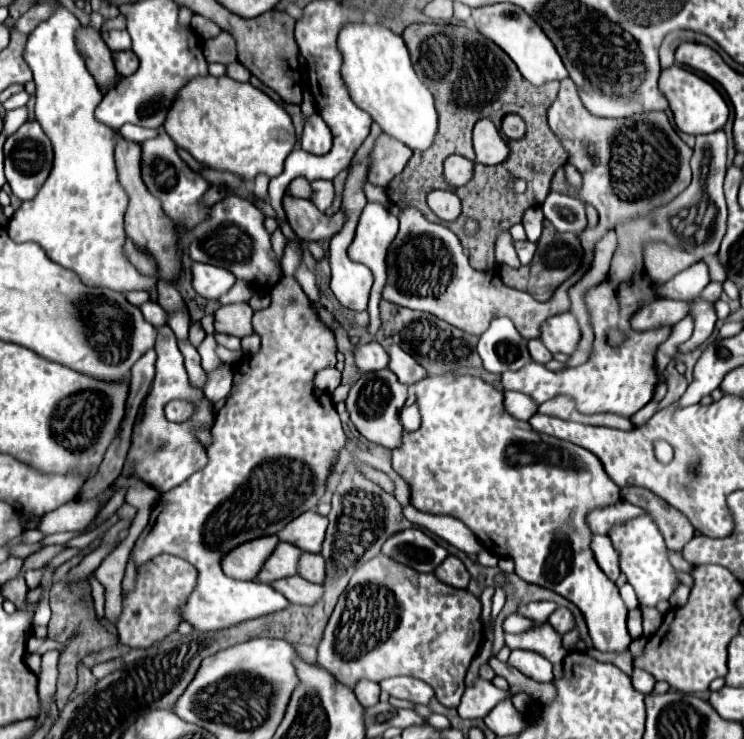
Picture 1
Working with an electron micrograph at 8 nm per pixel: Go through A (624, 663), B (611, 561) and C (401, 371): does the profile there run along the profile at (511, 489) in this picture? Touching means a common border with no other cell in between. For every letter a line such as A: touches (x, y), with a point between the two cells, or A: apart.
A: touches (609, 652)
B: touches (596, 561)
C: touches (418, 381)

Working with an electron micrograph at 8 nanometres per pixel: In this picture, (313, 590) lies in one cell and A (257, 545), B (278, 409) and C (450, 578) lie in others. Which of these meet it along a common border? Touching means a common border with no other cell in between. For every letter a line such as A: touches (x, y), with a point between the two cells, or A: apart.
A: apart
B: touches (281, 593)
C: apart

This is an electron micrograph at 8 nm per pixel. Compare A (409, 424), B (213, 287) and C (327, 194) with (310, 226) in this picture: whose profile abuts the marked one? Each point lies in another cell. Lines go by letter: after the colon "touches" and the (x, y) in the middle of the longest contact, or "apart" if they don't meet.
A: apart
B: apart
C: touches (316, 206)

